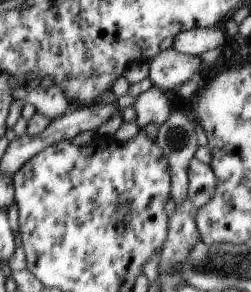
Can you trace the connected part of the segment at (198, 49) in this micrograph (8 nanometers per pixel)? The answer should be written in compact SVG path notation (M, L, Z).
M212 26L212 28L198 27L179 32L172 47L178 52L190 56L200 56L202 52L216 48L222 51L226 44L226 37L227 34L216 26Z

